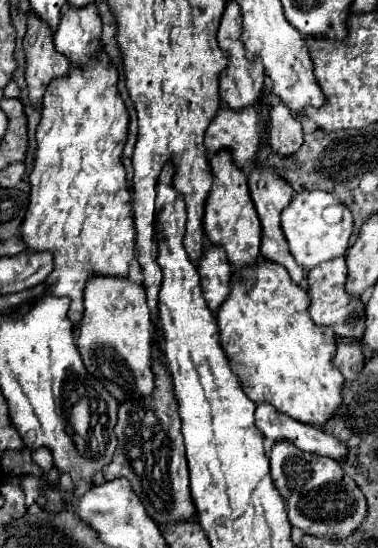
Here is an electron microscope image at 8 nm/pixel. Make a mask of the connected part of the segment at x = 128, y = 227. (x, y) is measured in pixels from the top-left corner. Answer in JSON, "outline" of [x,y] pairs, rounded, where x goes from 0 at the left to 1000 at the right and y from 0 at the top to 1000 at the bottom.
{"outline":[[[249,108],[233,122],[212,126],[212,122],[190,122],[180,141],[164,144],[143,144],[143,151],[132,151],[132,159],[122,162],[116,173],[116,188],[111,188],[111,221],[95,235],[95,290],[90,290],[90,305],[79,316],[79,374],[69,385],[69,396],[58,403],[58,436],[74,447],[79,458],[132,458],[143,465],[143,495],[122,505],[122,524],[116,524],[116,538],[143,538],[143,542],[180,542],[185,553],[185,568],[180,578],[196,593],[212,593],[217,575],[222,575],[222,524],[233,516],[238,505],[312,505],[328,509],[339,505],[339,491],[344,491],[344,476],[360,469],[354,462],[354,432],[360,432],[360,414],[354,414],[354,389],[344,378],[344,352],[339,352],[339,334],[333,334],[333,312],[323,305],[323,272],[333,261],[333,243],[339,243],[339,203],[312,173],[307,162],[307,148],[312,148],[312,130],[296,119],[270,119],[265,108]]]}

